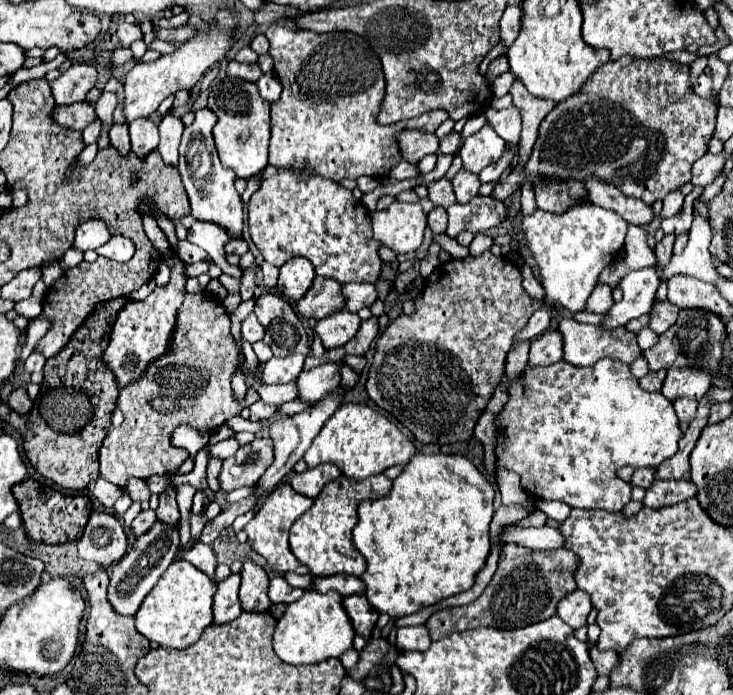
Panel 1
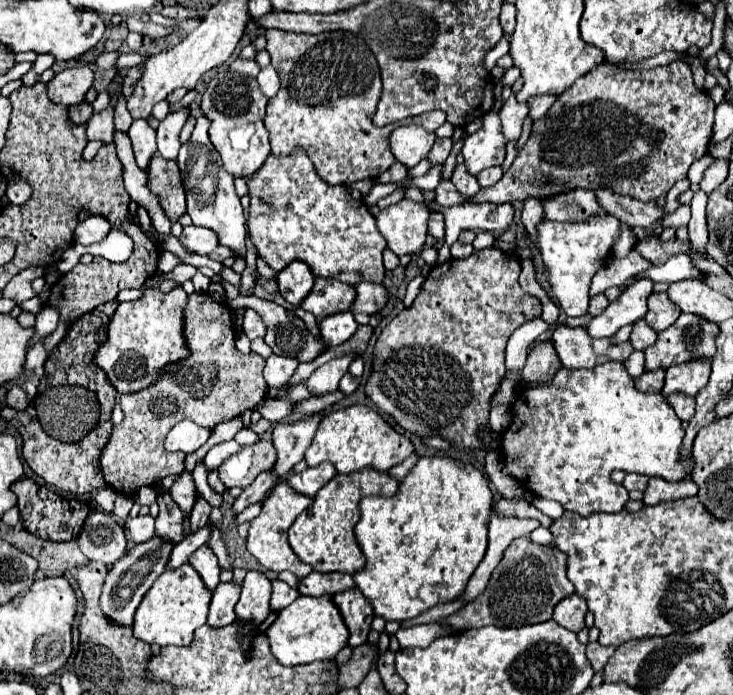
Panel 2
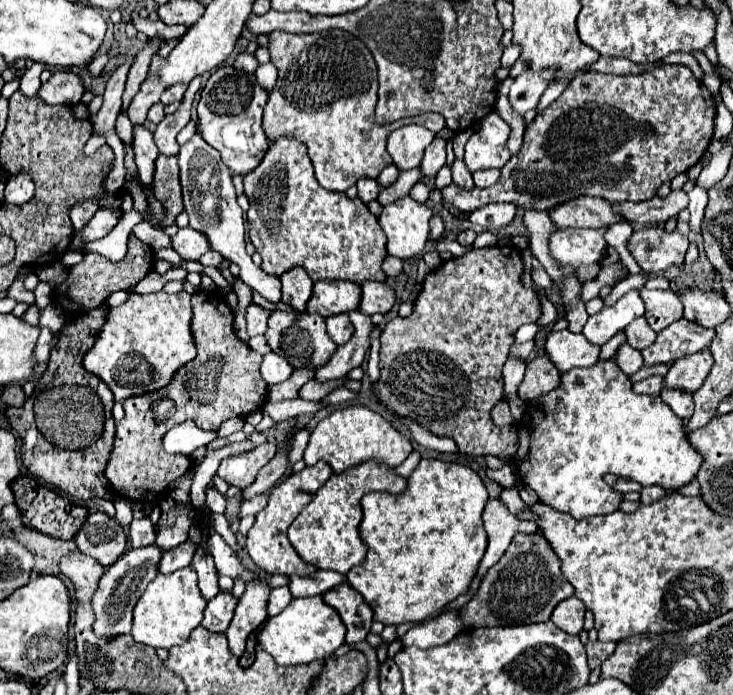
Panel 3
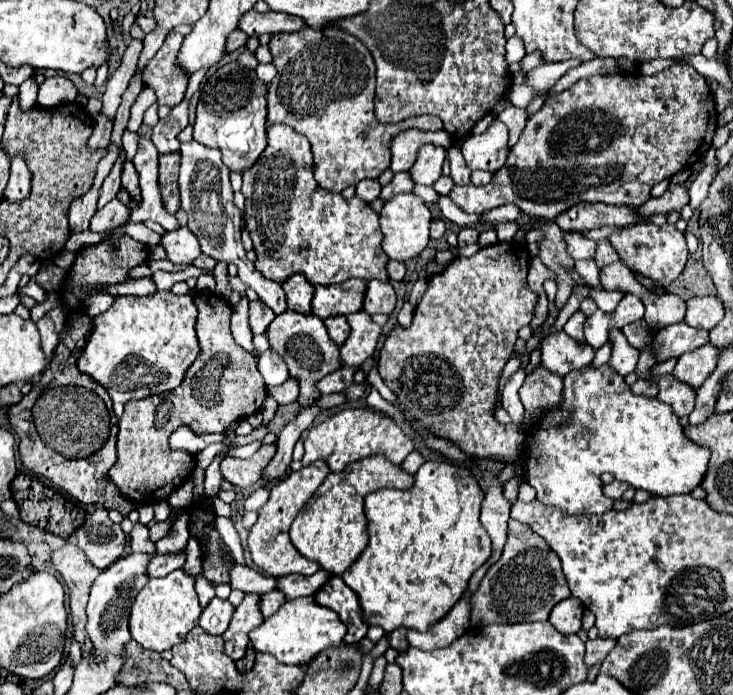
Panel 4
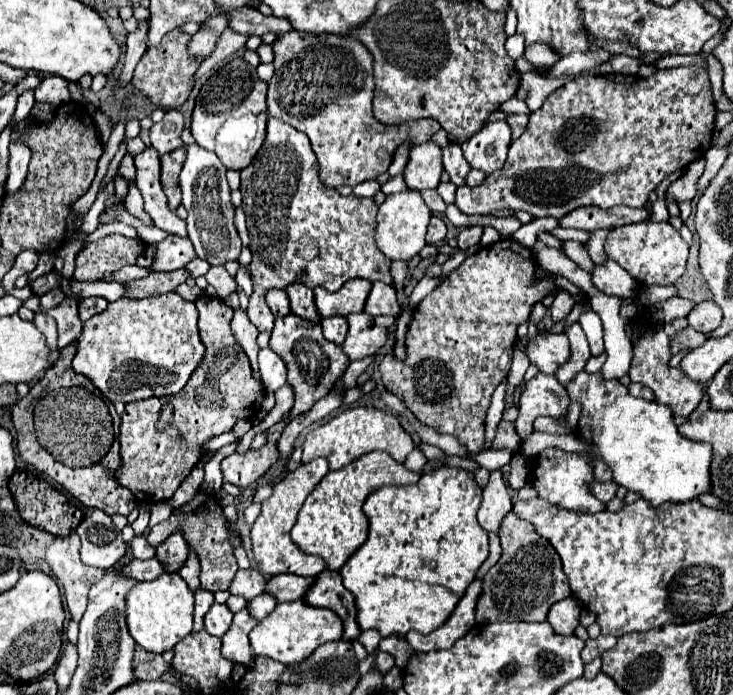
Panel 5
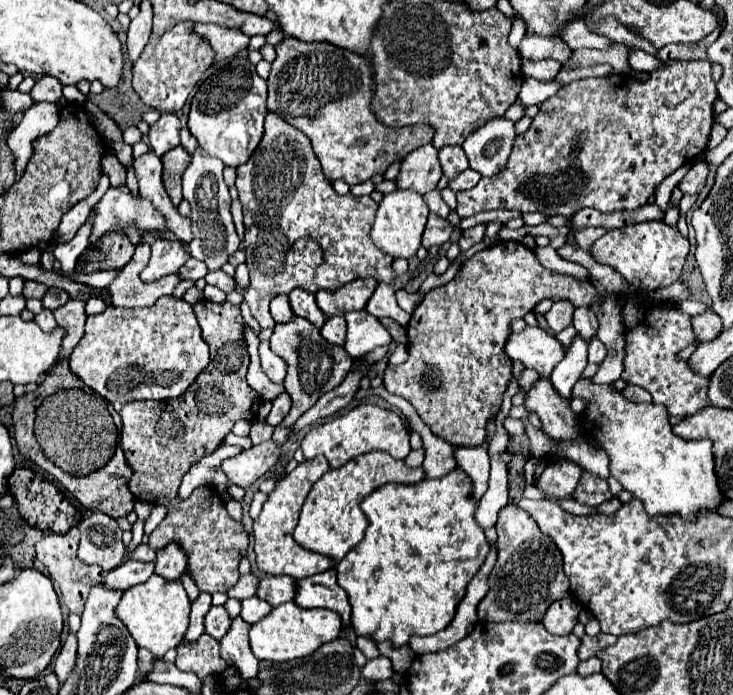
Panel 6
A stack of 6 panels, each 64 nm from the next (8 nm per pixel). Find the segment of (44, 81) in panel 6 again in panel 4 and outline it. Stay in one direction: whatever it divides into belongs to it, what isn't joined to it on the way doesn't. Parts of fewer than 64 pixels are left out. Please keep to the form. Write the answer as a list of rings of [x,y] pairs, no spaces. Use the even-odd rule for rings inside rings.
[[[50,76],[38,90],[38,104],[44,108],[54,108],[64,102],[76,102],[78,90],[74,82],[66,76]]]

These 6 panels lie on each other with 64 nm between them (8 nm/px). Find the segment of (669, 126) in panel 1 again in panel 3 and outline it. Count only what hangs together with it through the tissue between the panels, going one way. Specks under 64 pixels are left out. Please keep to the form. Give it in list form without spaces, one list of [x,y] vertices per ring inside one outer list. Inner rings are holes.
[[[664,64],[660,68],[654,68],[650,72],[644,72],[644,74],[626,74],[626,76],[616,76],[616,74],[602,74],[602,72],[584,72],[580,76],[576,76],[572,80],[572,84],[562,92],[562,96],[558,100],[554,100],[544,112],[540,112],[532,124],[526,128],[524,132],[524,142],[522,142],[522,148],[516,156],[510,158],[510,162],[502,168],[502,174],[500,174],[500,180],[490,186],[490,188],[474,188],[472,192],[470,190],[464,190],[464,188],[458,188],[456,184],[450,184],[446,188],[442,188],[442,200],[444,200],[444,206],[456,206],[458,210],[462,212],[472,212],[476,208],[482,208],[490,202],[512,202],[516,206],[524,206],[524,208],[534,208],[534,210],[550,210],[552,206],[556,206],[556,202],[566,202],[568,198],[574,198],[574,196],[602,196],[606,200],[616,200],[616,202],[622,202],[622,200],[630,200],[630,202],[640,202],[640,200],[648,200],[648,198],[654,198],[658,194],[658,188],[664,184],[664,182],[672,182],[678,174],[684,174],[688,168],[692,168],[698,160],[702,160],[710,140],[712,140],[712,132],[714,132],[714,116],[716,116],[716,102],[712,98],[712,94],[708,92],[708,88],[696,80],[690,72],[690,68],[686,68],[684,64]]]

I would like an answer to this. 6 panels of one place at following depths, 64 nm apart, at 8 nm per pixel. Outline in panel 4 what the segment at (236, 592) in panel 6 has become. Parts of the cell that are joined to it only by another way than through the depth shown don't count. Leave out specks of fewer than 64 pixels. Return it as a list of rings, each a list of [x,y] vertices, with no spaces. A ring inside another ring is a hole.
[[[230,558],[230,562],[232,562],[232,568],[230,568],[232,588],[238,588],[246,594],[266,594],[268,590],[274,590],[278,586],[276,578],[264,576],[250,566],[242,566],[242,564],[234,562],[232,558]]]

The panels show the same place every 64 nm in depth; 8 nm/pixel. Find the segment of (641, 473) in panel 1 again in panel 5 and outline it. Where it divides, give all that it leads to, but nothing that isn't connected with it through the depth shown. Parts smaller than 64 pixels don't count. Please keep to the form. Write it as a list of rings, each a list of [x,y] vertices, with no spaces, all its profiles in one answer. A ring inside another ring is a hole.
[[[594,482],[594,494],[602,500],[602,502],[610,502],[618,492],[618,484],[616,482],[606,482],[606,484],[598,484]]]

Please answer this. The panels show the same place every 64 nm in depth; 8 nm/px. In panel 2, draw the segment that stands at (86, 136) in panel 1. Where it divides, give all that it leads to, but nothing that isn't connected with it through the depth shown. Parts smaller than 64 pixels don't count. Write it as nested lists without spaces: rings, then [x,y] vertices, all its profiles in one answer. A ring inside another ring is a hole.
[[[110,94],[112,98],[112,106],[100,114],[94,114],[88,124],[86,124],[86,136],[88,140],[100,140],[100,142],[113,143],[114,141],[114,122],[112,122],[112,116],[114,116],[114,104],[116,104],[116,96]]]

